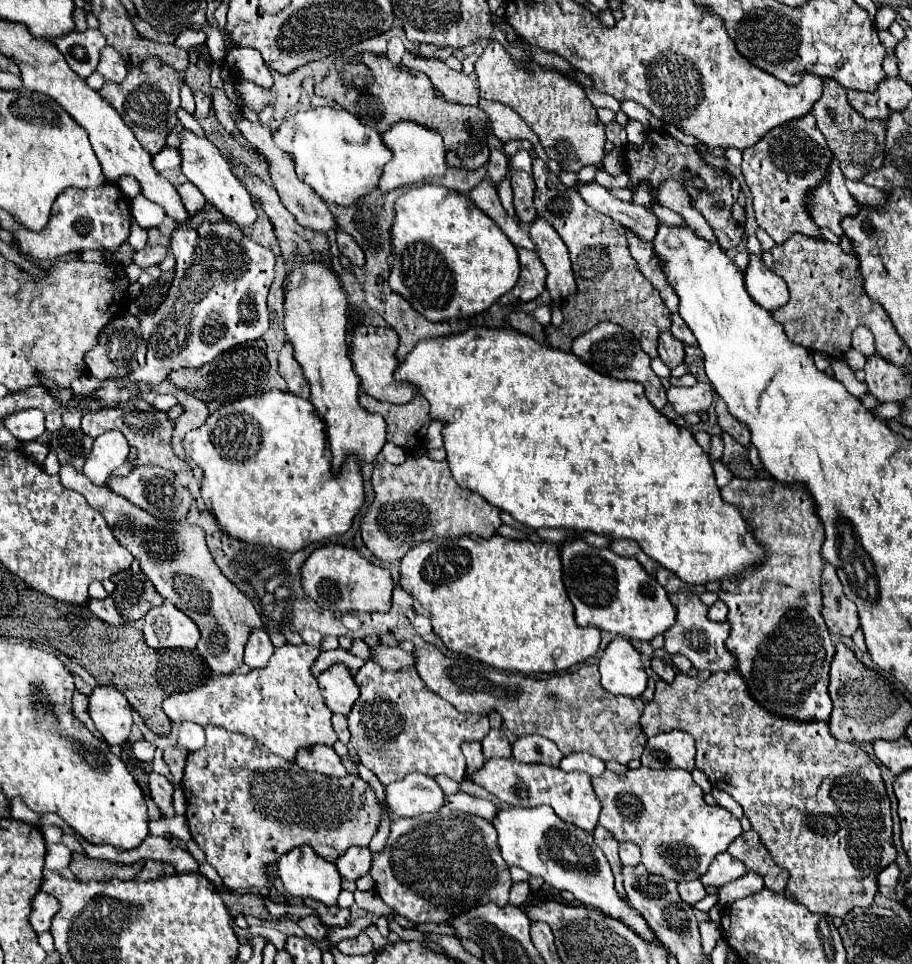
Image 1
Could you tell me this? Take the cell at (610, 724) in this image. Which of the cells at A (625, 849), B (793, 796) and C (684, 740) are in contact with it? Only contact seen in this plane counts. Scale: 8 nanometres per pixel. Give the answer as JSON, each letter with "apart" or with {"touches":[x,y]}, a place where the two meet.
{"A":"apart","B":{"touches":[639,722]},"C":{"touches":[644,748]}}

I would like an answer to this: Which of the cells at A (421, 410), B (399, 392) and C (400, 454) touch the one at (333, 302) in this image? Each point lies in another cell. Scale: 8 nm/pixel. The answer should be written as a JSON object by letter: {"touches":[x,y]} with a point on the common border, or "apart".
{"A":{"touches":[373,413]},"B":{"touches":[352,363]},"C":{"touches":[381,450]}}

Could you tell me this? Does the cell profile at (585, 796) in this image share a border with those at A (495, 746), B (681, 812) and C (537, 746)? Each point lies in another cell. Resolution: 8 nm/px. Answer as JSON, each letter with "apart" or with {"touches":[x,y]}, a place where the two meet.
{"A":{"touches":[498,757]},"B":{"touches":[598,799]},"C":{"touches":[533,763]}}

